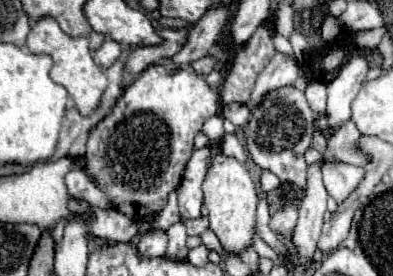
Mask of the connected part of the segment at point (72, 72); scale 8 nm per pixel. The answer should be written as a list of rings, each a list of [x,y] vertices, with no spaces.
[[[46,16],[46,18],[40,18],[38,22],[32,24],[28,40],[26,40],[26,46],[34,54],[52,56],[54,68],[52,68],[50,76],[52,76],[52,80],[56,84],[62,84],[68,90],[68,94],[74,98],[76,108],[80,110],[80,114],[88,116],[98,106],[100,96],[102,96],[108,80],[104,76],[104,70],[94,64],[94,60],[92,60],[92,56],[88,52],[88,40],[86,38],[82,38],[82,36],[80,38],[72,38],[72,36],[64,34],[62,28],[58,26],[58,22],[52,16]]]

